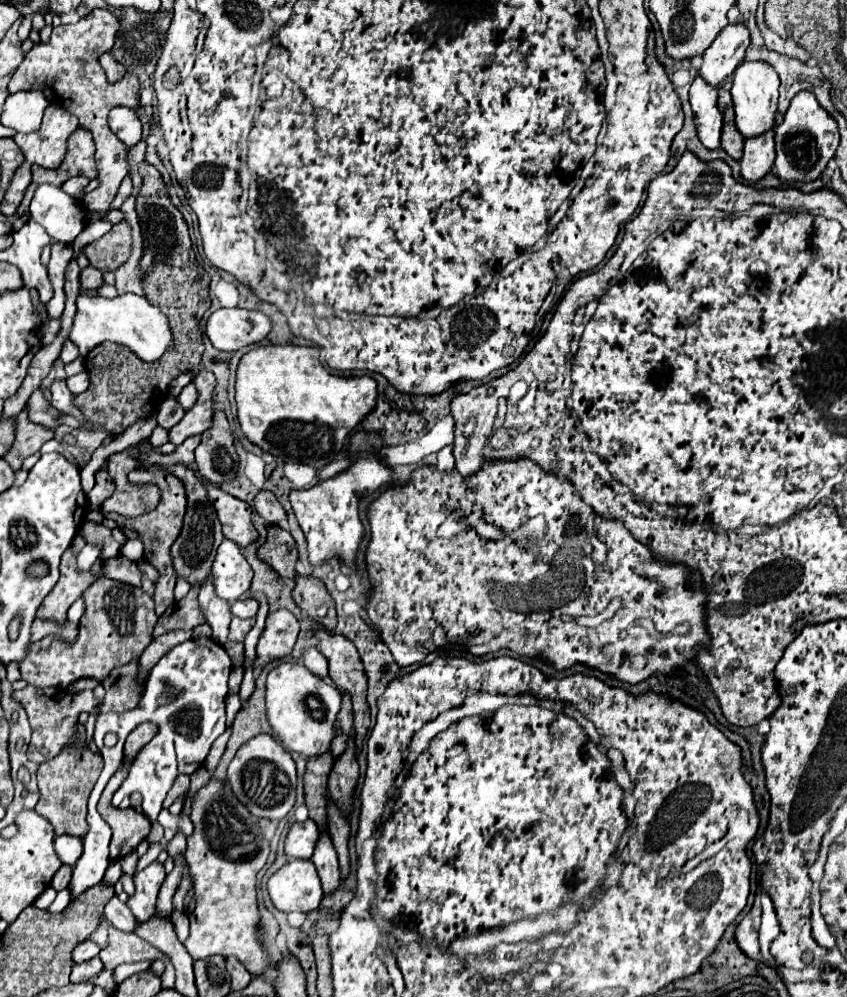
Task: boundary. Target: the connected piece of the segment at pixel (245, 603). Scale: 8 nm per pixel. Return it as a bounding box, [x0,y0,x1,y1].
[232,599,258,619]

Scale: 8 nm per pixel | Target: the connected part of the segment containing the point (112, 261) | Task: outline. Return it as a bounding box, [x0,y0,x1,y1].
[86,221,132,271]

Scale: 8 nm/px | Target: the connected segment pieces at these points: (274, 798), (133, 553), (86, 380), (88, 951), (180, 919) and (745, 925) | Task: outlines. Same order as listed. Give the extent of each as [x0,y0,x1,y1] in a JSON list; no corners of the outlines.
[[228,733,296,819],[120,539,144,561],[68,371,90,395],[72,941,102,963],[171,912,190,942],[734,907,760,959]]

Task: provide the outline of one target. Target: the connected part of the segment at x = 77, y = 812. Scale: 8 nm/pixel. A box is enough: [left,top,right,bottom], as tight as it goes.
[34,725,102,837]

